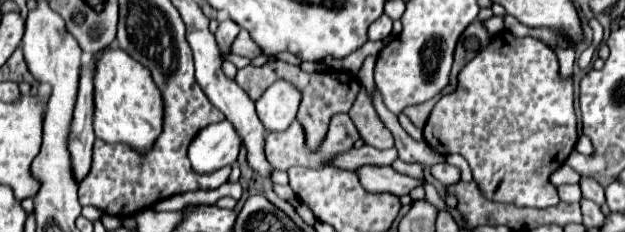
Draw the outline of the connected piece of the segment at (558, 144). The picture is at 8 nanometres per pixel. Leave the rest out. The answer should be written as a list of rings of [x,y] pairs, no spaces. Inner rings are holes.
[[[503,30],[503,32],[499,32],[499,34],[491,40],[491,44],[489,44],[485,50],[481,50],[481,52],[465,66],[465,70],[461,70],[457,90],[455,90],[453,94],[443,96],[443,98],[435,104],[435,108],[433,108],[427,124],[425,124],[425,128],[423,128],[423,134],[425,134],[425,142],[427,142],[435,152],[439,152],[439,154],[443,154],[443,156],[445,156],[445,154],[461,154],[461,156],[469,162],[469,166],[473,168],[473,180],[479,184],[479,188],[481,188],[481,192],[485,194],[485,198],[495,200],[495,202],[511,202],[511,204],[517,204],[517,206],[549,208],[549,206],[559,204],[557,188],[549,182],[549,176],[551,176],[553,170],[557,170],[557,168],[567,160],[567,156],[571,154],[571,150],[575,148],[575,142],[577,142],[577,120],[575,120],[575,110],[573,110],[573,84],[571,84],[571,80],[561,80],[561,78],[559,78],[559,62],[557,62],[557,56],[555,56],[555,52],[553,52],[551,48],[547,48],[545,44],[541,44],[541,42],[537,42],[537,40],[533,40],[533,38],[515,38],[511,32]]]

